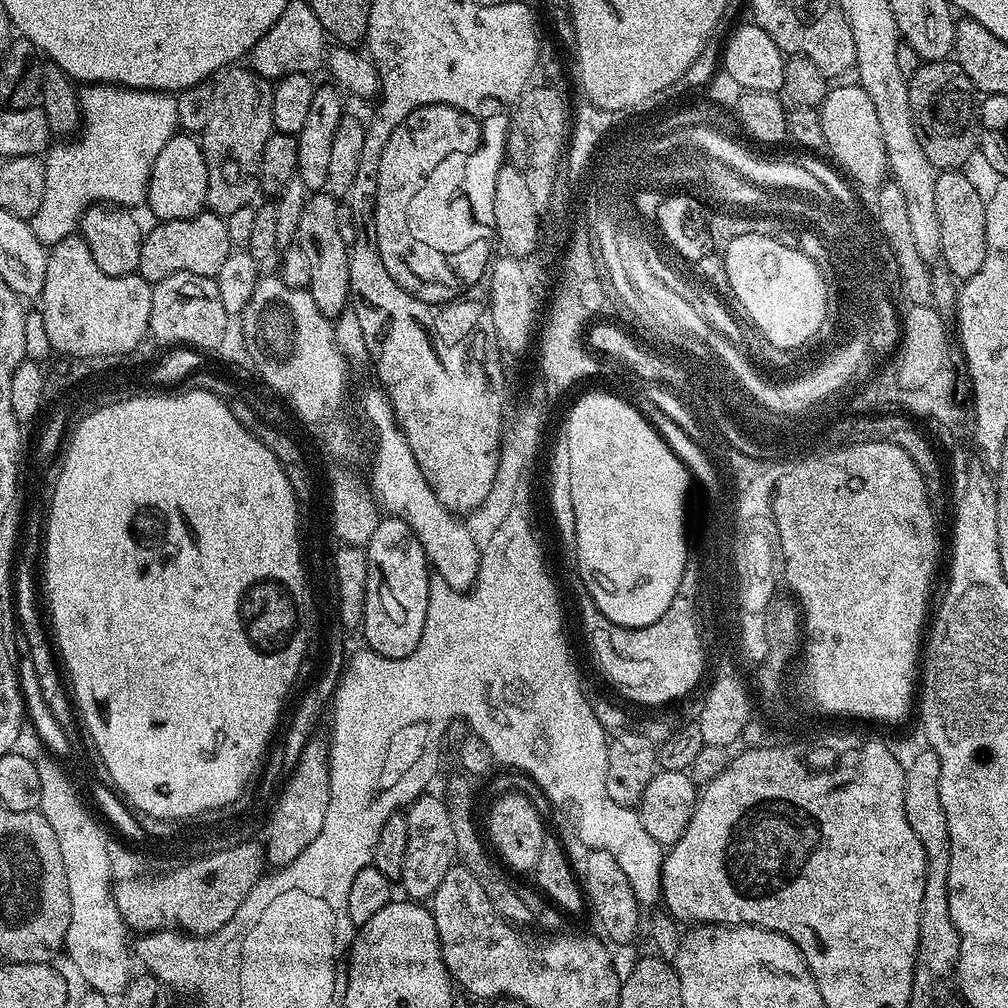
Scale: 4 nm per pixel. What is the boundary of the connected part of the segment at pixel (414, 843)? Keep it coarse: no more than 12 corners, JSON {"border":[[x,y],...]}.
{"border":[[425,794],[406,809],[398,881],[427,901],[457,863],[450,810]]}

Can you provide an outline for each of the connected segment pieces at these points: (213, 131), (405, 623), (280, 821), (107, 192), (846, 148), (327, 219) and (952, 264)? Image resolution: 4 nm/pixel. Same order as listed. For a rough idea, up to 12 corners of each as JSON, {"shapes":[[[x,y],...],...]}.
{"shapes":[[[248,66],[215,77],[199,137],[207,211],[253,203],[273,134],[273,85]],[[399,516],[366,545],[363,643],[385,660],[422,638],[430,565]],[[325,737],[305,742],[262,847],[279,870],[318,838],[330,806]],[[78,93],[82,127],[43,157],[30,221],[47,249],[91,204],[143,205],[175,95]],[[859,83],[818,109],[826,152],[878,188],[889,175],[878,110]],[[316,190],[296,240],[310,262],[308,293],[329,318],[349,307],[350,245],[341,201]],[[964,170],[934,182],[940,256],[957,281],[986,262],[985,193]]]}

